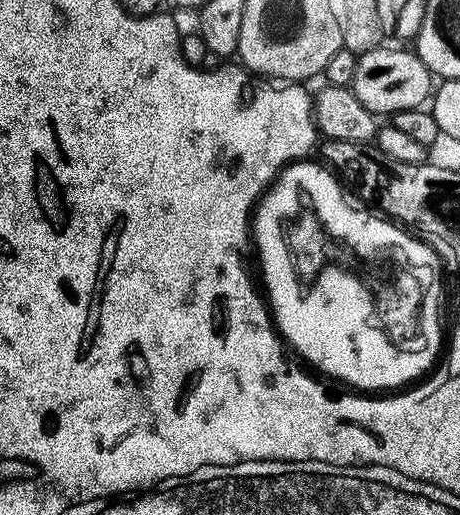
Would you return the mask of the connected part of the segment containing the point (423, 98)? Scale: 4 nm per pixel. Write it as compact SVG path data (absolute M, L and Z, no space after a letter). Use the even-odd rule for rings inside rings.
M386 45L363 54L358 60L352 84L354 96L374 115L393 117L401 111L416 111L431 102L436 87L435 76L424 65L424 61L413 50L389 51Z

